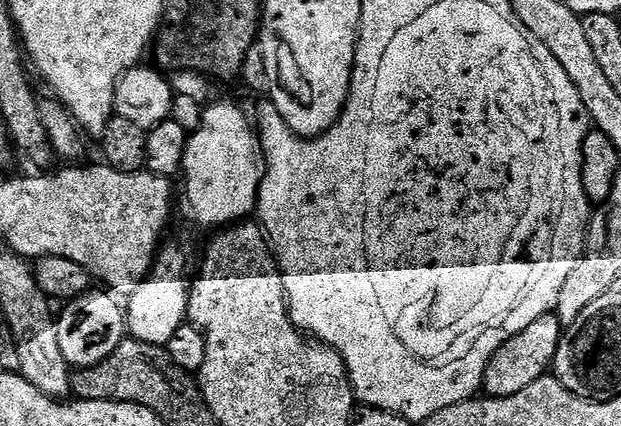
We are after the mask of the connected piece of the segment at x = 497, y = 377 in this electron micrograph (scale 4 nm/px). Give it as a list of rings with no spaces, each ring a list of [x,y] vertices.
[[[553,312],[538,316],[538,320],[534,320],[534,324],[530,324],[523,332],[518,332],[518,336],[506,340],[506,344],[502,344],[498,352],[494,352],[486,368],[483,393],[490,398],[514,396],[514,392],[522,392],[522,388],[530,388],[534,380],[545,377],[551,371],[548,369],[551,368],[552,361],[557,361],[562,345],[560,333],[560,318]]]

